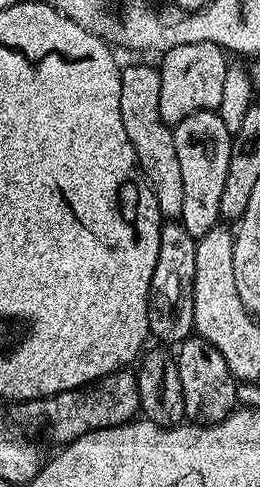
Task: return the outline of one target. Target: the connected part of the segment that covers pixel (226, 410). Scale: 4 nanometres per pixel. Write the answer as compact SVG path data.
M199 334L181 340L178 351L174 359L178 366L178 378L182 381L185 417L189 421L205 426L220 424L238 408L236 401L238 381L230 374L230 366L226 366L226 358L222 358L222 354L218 354L215 346Z

